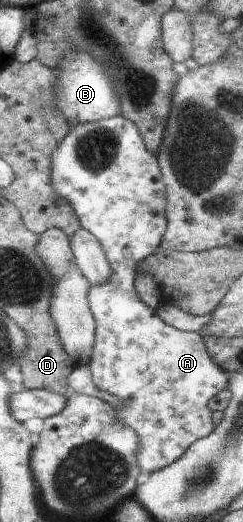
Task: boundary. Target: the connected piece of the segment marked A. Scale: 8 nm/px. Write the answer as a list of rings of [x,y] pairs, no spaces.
[[[120,114],[117,116],[111,116],[111,118],[105,118],[103,120],[97,120],[97,122],[79,122],[76,125],[70,127],[69,132],[63,138],[63,142],[58,144],[56,152],[53,152],[51,156],[51,188],[61,196],[65,198],[73,212],[78,216],[80,220],[80,226],[85,228],[87,232],[93,234],[97,237],[103,250],[105,251],[105,256],[107,257],[107,262],[113,270],[113,276],[107,284],[99,284],[99,286],[90,286],[88,292],[88,302],[89,308],[95,318],[96,331],[95,331],[95,342],[92,350],[92,357],[87,363],[89,366],[89,372],[91,372],[91,378],[97,390],[117,398],[121,404],[117,407],[113,407],[115,410],[115,420],[121,422],[123,426],[135,430],[135,434],[139,436],[139,448],[137,448],[137,454],[135,454],[135,460],[137,460],[137,466],[145,472],[155,472],[155,470],[161,470],[169,464],[173,464],[175,460],[179,460],[181,455],[185,454],[185,451],[192,442],[197,442],[197,440],[205,438],[208,434],[211,434],[213,430],[213,423],[211,420],[212,411],[207,407],[207,402],[212,396],[215,396],[221,392],[221,390],[227,389],[227,376],[225,376],[225,371],[219,367],[211,358],[210,354],[206,350],[205,344],[203,344],[203,338],[201,334],[197,331],[181,331],[175,327],[166,324],[157,315],[157,310],[147,306],[137,290],[135,290],[134,278],[137,272],[137,266],[145,260],[150,254],[155,253],[159,250],[159,246],[162,243],[164,232],[167,224],[167,198],[165,198],[165,182],[163,182],[163,176],[161,176],[161,170],[157,162],[155,154],[151,154],[139,134],[139,130],[136,124],[133,124],[131,120],[123,118]]]

